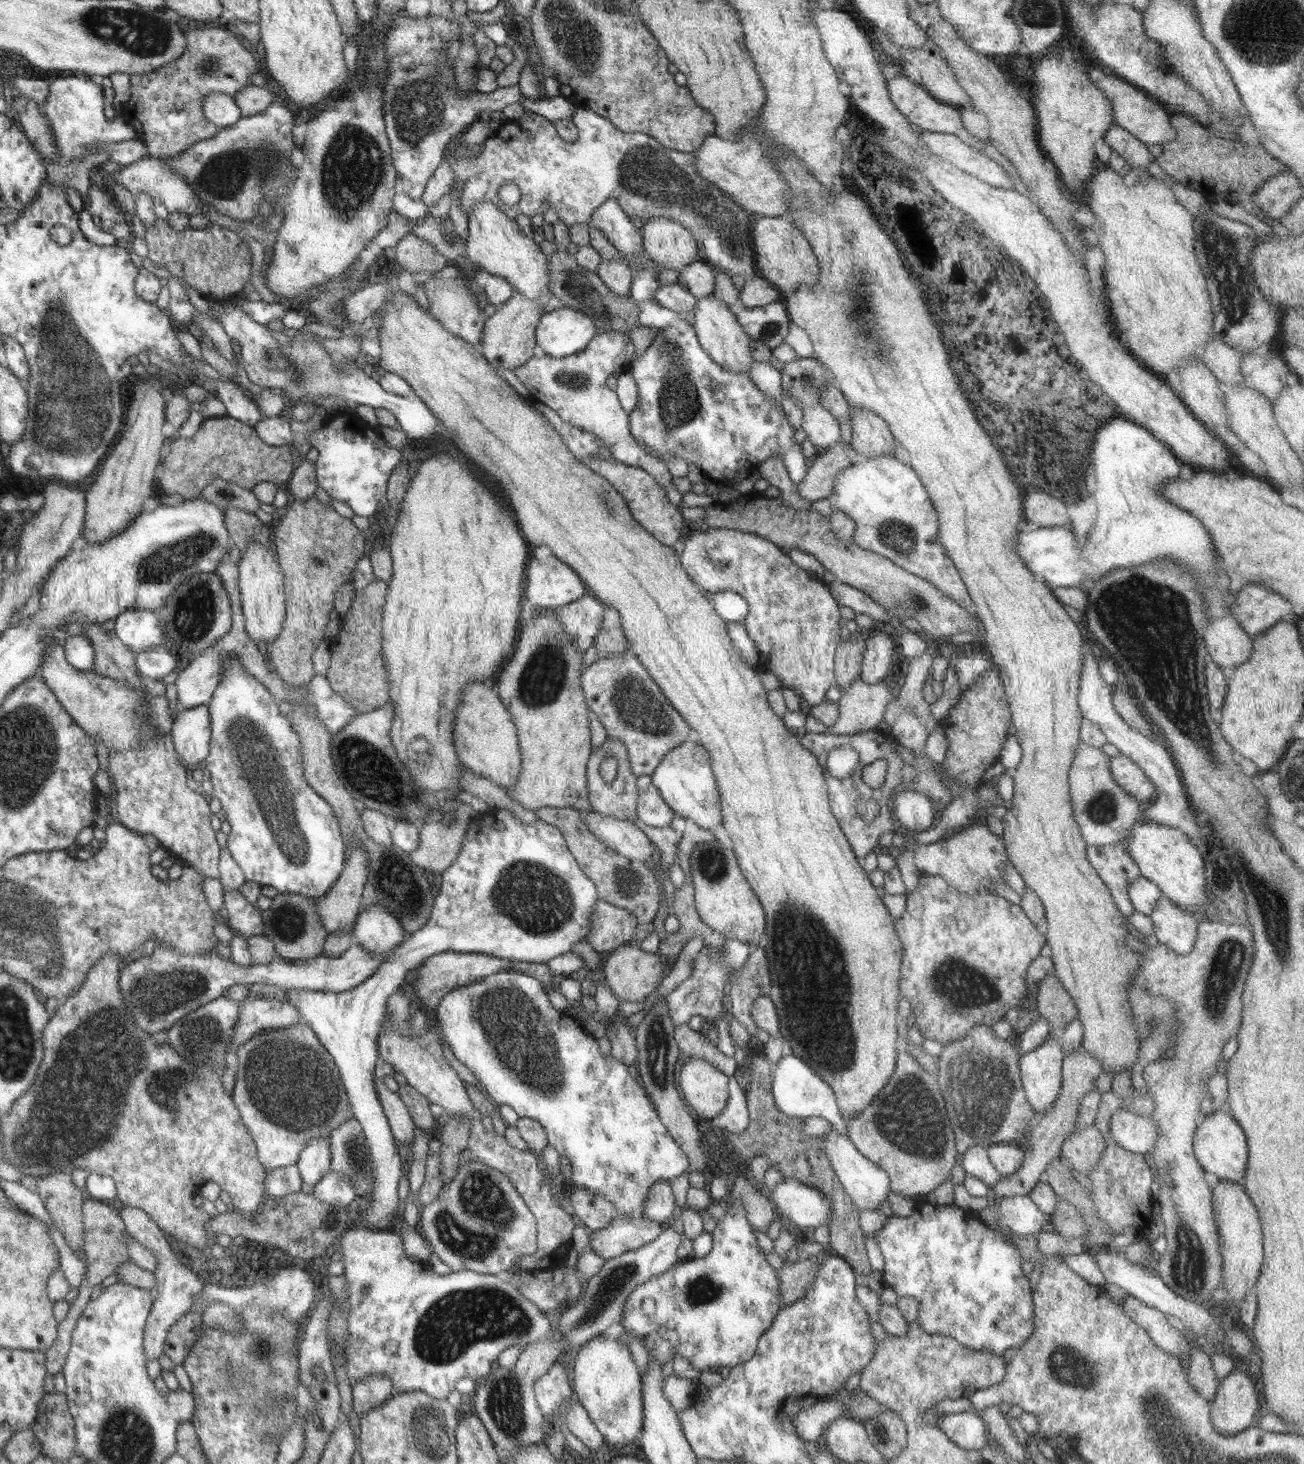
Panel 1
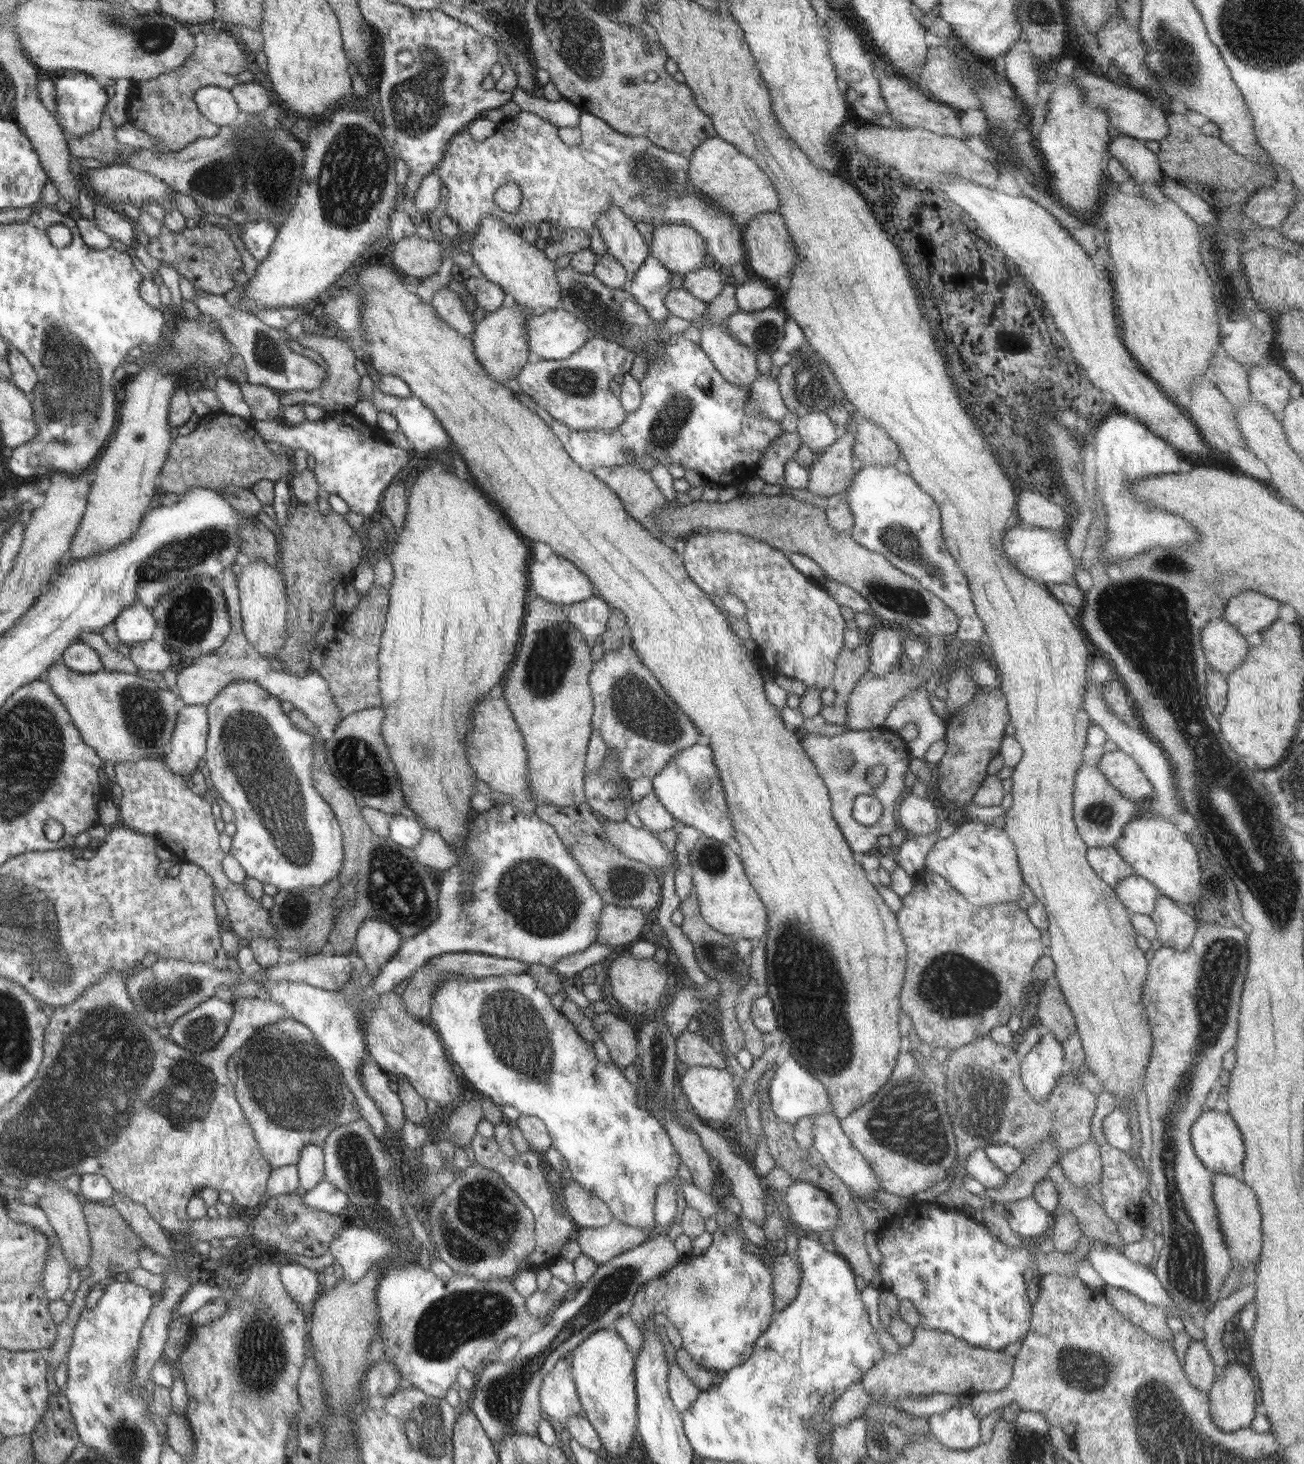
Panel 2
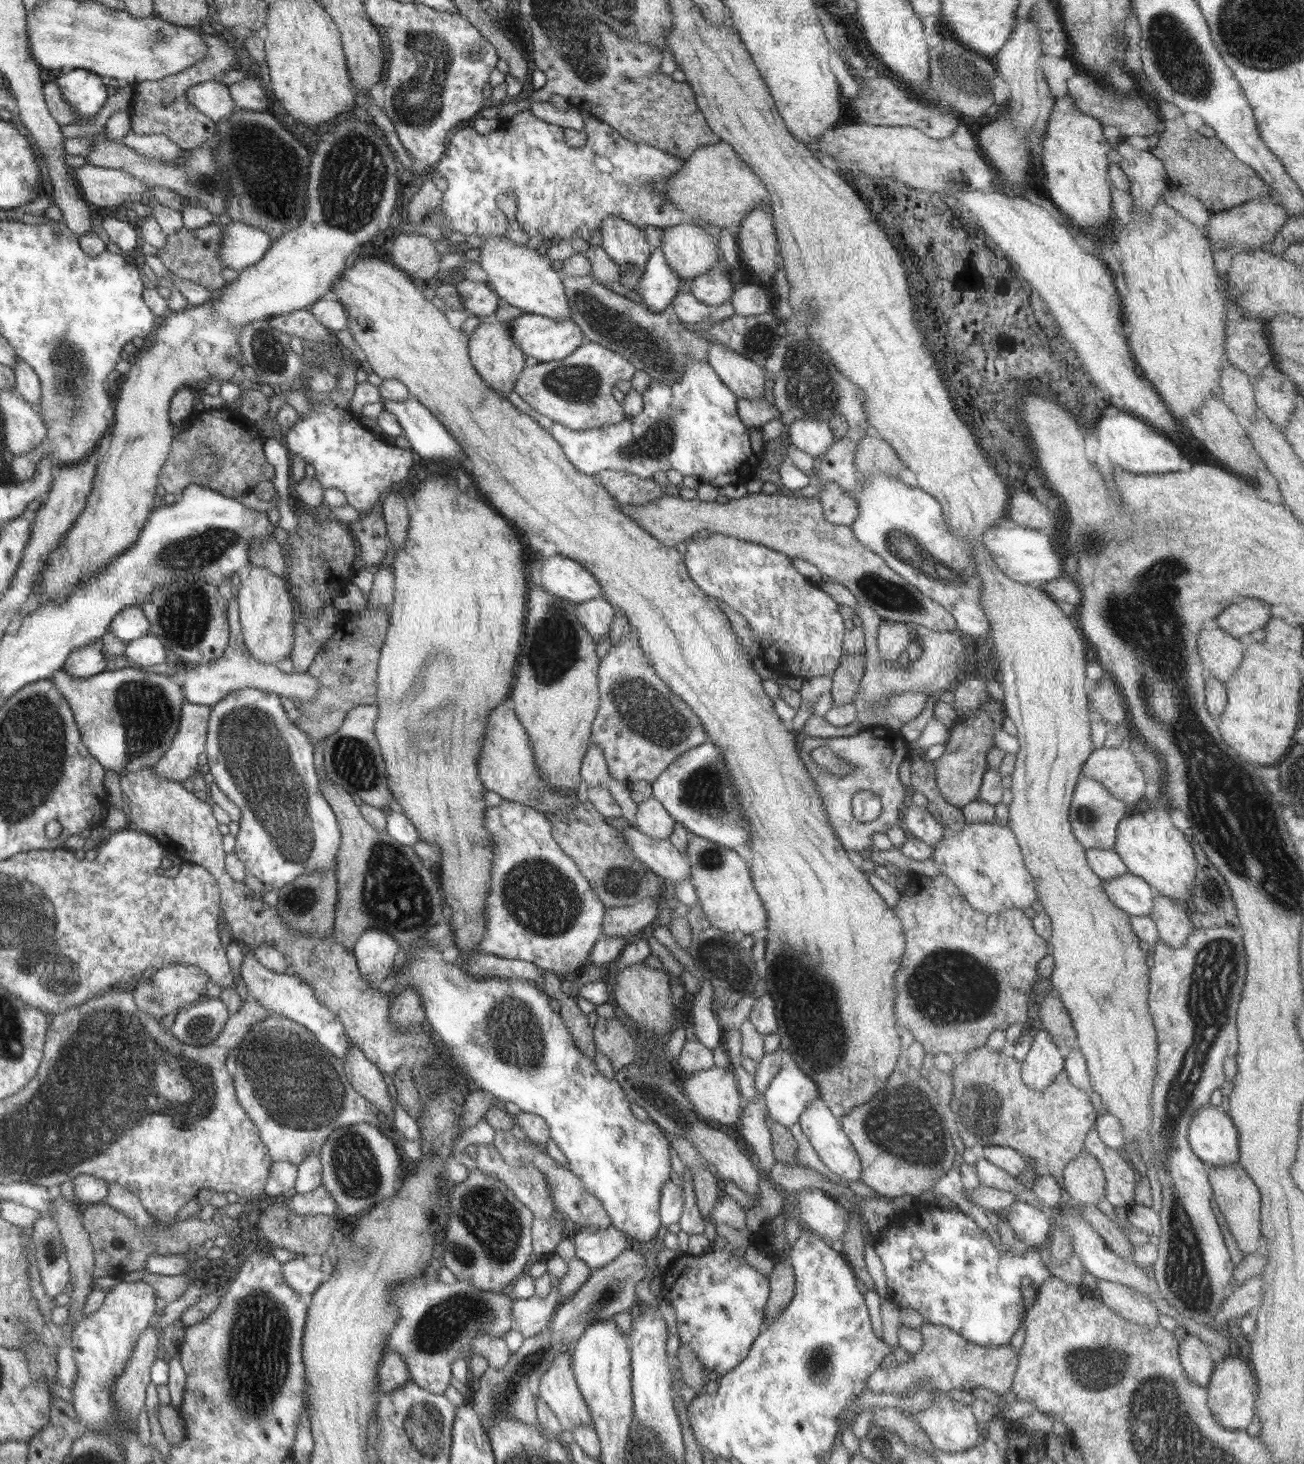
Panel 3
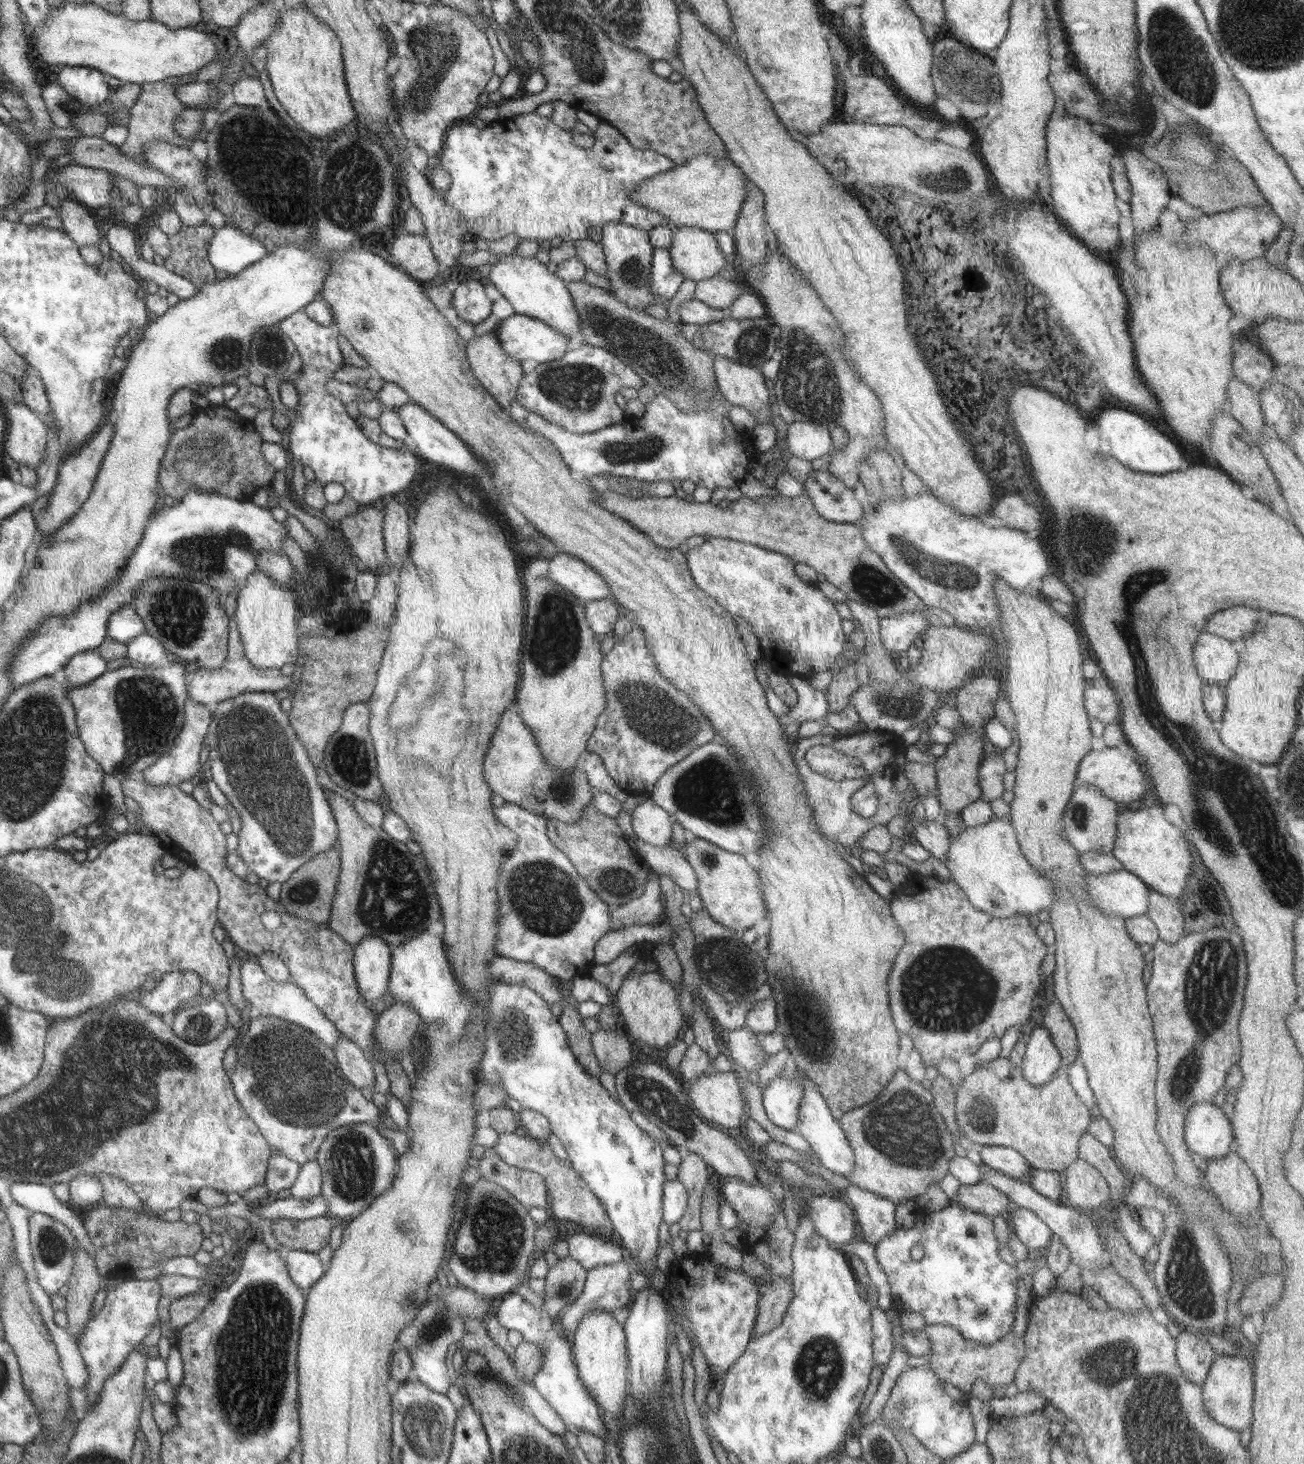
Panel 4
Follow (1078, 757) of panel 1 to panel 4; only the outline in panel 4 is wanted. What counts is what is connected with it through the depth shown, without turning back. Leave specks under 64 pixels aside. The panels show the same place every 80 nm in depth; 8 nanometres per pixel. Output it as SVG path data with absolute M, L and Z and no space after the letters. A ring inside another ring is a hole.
M1078 784L1061 816L1068 842L1080 855L1092 851L1100 854L1112 853L1117 835L1118 813L1123 807L1104 796L1095 786Z

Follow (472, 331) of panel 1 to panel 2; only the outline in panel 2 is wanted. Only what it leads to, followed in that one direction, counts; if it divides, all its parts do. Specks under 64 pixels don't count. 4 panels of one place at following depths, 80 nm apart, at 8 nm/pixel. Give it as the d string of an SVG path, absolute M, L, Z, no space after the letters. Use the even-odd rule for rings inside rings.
M447 286L436 290L433 293L431 305L436 312L452 327L454 327L460 334L467 337L472 336L470 332L474 332L474 324L472 324L472 316L464 309L460 297L452 289Z

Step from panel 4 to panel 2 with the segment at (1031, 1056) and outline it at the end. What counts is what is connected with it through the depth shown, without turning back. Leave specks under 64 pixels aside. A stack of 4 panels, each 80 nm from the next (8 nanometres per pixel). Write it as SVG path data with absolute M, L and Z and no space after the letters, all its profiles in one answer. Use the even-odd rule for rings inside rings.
M1044 1031L1021 1062L1020 1076L1026 1090L1037 1103L1046 1102L1062 1074L1066 1073L1063 1043Z

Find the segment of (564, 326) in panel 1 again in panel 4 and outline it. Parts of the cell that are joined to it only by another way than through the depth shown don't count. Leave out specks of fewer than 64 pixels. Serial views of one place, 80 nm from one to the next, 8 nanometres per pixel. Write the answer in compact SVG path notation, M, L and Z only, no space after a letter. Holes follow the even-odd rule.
M514 313L512 316L491 325L495 332L496 338L499 338L500 346L510 358L514 358L522 362L522 360L535 360L542 364L550 361L558 360L568 352L571 347L570 338L556 332L551 326L544 324L537 318L531 316L519 315Z

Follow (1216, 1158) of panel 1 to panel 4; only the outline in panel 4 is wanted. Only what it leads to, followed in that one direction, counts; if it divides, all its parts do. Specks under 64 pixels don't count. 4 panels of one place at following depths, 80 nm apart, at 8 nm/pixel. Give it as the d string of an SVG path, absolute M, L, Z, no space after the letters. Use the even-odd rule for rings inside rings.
M1197 1102L1188 1109L1183 1119L1185 1144L1204 1160L1224 1158L1225 1154L1234 1149L1233 1126L1226 1113L1214 1102Z

